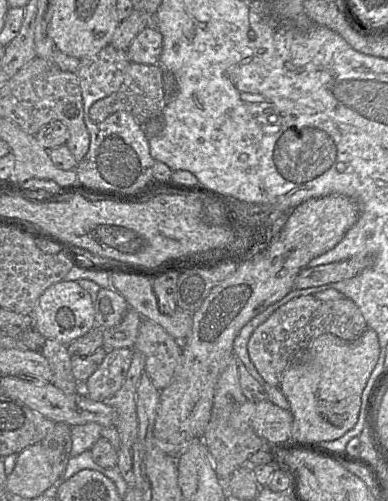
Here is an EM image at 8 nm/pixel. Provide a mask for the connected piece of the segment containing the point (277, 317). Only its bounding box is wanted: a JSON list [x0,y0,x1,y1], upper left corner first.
[248,295,367,386]

